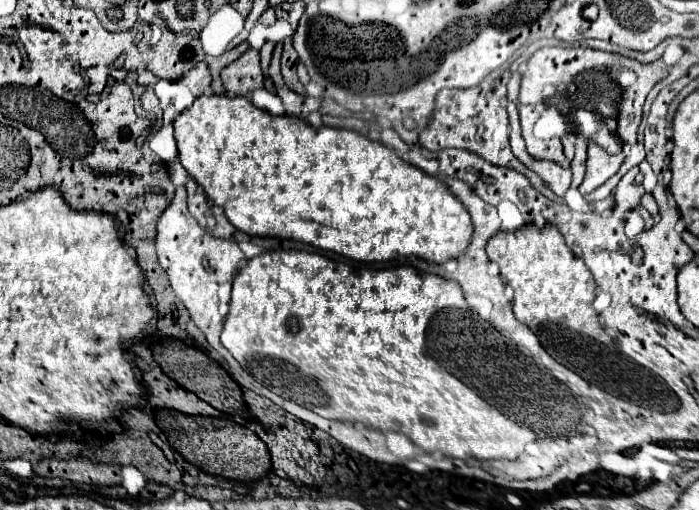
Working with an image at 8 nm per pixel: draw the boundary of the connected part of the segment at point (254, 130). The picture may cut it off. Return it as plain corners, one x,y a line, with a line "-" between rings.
201,95
193,101
193,105
189,109
185,109
175,121
175,141
177,141
177,149
179,149
179,159
181,165
189,171
189,175
205,187
207,197
223,207
227,219
241,229
247,235
255,235
255,237
281,237
281,239
293,239
293,241
303,241
309,243
313,247
325,249
325,251
335,251
343,257
349,257
353,261
363,261
363,263
373,263
373,261
391,261
397,255
415,255
421,257
425,261
431,263
445,263
447,259
455,259
459,257
469,241
471,241
471,233
473,233
473,225
469,219
467,209
463,207
463,203
449,193
449,189
445,187
445,183
441,183
437,177
427,175
425,171
421,171
419,167
405,163
395,151
387,149
385,145
371,141
369,137
355,133
355,131
345,131
345,129
333,129
333,127
311,127
307,125
303,119
297,117
289,117
289,115
271,115
259,107
255,107
249,99
245,97
227,97
227,95

